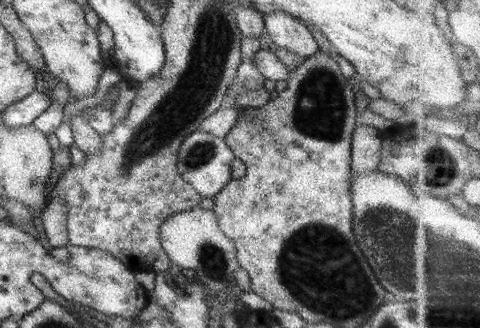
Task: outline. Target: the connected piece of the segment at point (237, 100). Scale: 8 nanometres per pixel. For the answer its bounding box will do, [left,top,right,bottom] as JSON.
[227,37,274,108]

